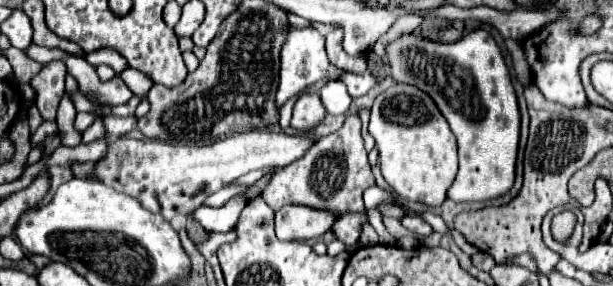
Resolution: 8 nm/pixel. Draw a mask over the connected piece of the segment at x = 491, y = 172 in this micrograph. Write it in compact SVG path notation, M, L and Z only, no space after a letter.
M474 29L454 43L436 43L436 41L426 41L426 37L422 35L404 33L386 47L386 57L392 79L396 83L416 85L418 89L428 93L436 101L440 113L446 117L452 133L458 139L460 169L452 187L448 189L448 199L456 203L464 201L472 203L472 201L496 199L508 193L510 187L514 185L514 165L516 165L516 151L520 137L520 111L508 67L492 35L484 29Z

